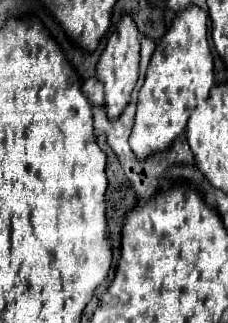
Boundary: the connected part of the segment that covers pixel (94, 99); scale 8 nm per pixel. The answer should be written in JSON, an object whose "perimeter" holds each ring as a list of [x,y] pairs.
{"perimeter":[[[97,78],[85,80],[81,90],[83,90],[83,94],[87,94],[87,98],[93,106],[103,106],[105,104],[105,90],[103,90],[103,84]]]}

